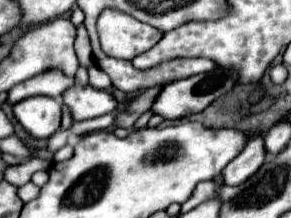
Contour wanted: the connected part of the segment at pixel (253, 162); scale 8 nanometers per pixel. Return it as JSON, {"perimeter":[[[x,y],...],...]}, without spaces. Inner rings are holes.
{"perimeter":[[[258,136],[258,140],[250,140],[250,144],[246,144],[246,148],[222,170],[224,184],[226,186],[242,184],[254,172],[258,172],[264,158],[266,158],[266,150],[262,144],[262,136]]]}

